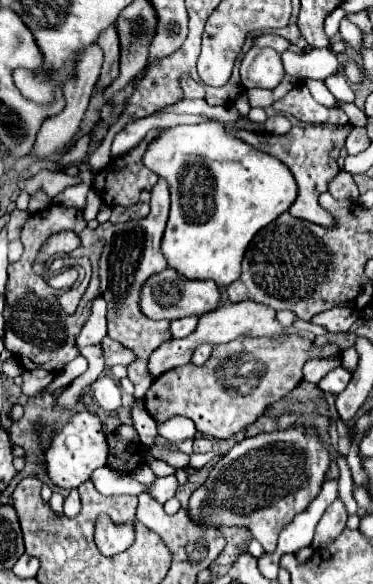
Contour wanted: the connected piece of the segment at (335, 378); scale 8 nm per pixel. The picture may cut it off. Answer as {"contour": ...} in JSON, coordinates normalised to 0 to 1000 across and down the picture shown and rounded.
{"contour":[[[903,627],[898,634],[887,634],[861,654],[855,654],[855,664],[866,664],[871,671],[887,671],[887,675],[909,675],[914,668],[925,668],[925,661],[936,658],[936,634],[920,630],[920,627]]]}

